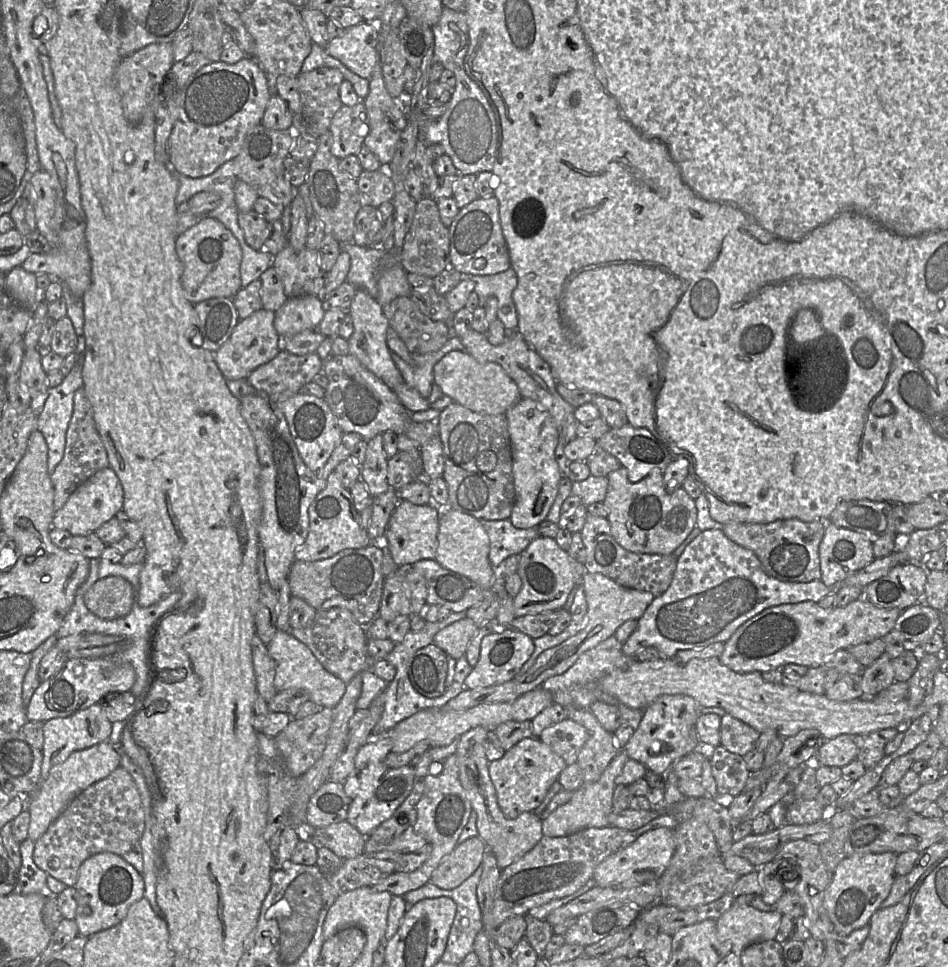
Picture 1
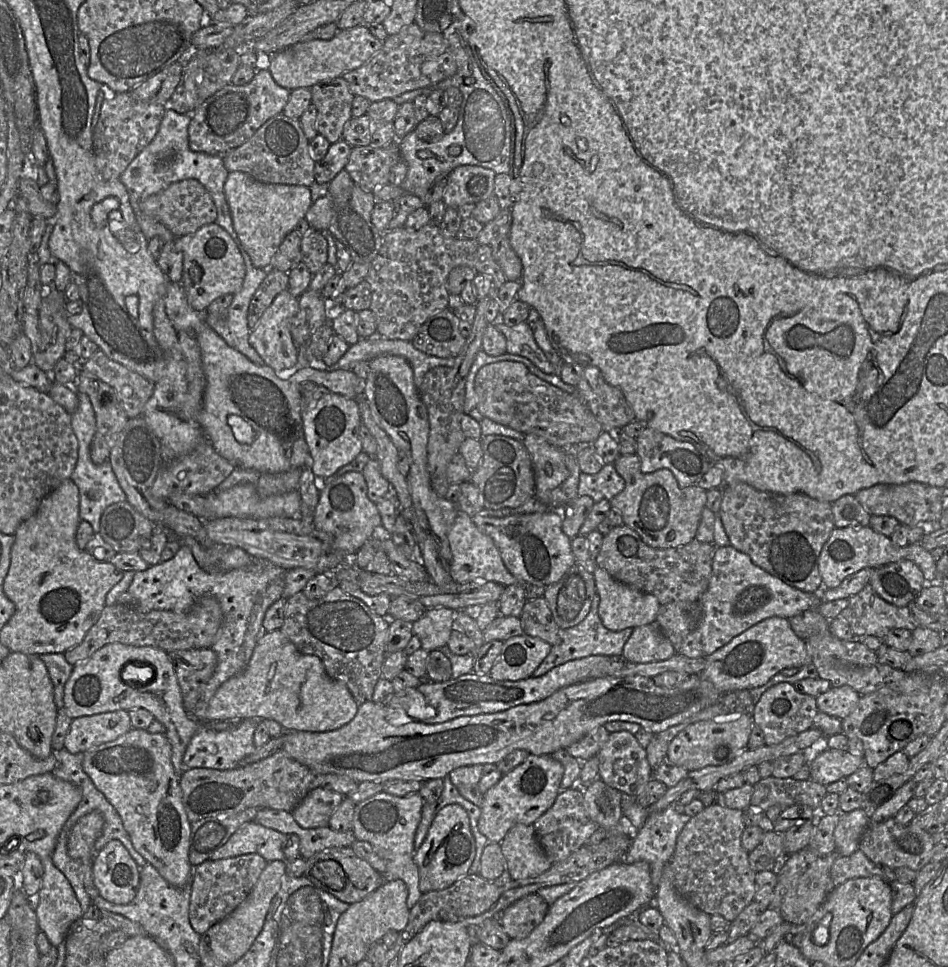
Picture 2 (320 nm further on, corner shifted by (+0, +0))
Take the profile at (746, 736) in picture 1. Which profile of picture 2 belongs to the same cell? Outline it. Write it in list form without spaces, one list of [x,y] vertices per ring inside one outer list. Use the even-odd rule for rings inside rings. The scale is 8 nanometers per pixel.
[[[781,682],[763,693],[755,704],[751,717],[753,726],[759,727],[764,734],[765,745],[772,746],[813,727],[818,712],[814,696],[798,692],[789,682]]]

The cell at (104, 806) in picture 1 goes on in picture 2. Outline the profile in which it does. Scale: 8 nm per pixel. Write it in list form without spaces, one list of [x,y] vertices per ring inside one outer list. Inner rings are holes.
[[[99,811],[82,816],[72,828],[68,842],[68,855],[78,863],[79,876],[88,895],[101,897],[93,882],[92,865],[96,852],[94,844],[104,827],[104,817]]]

